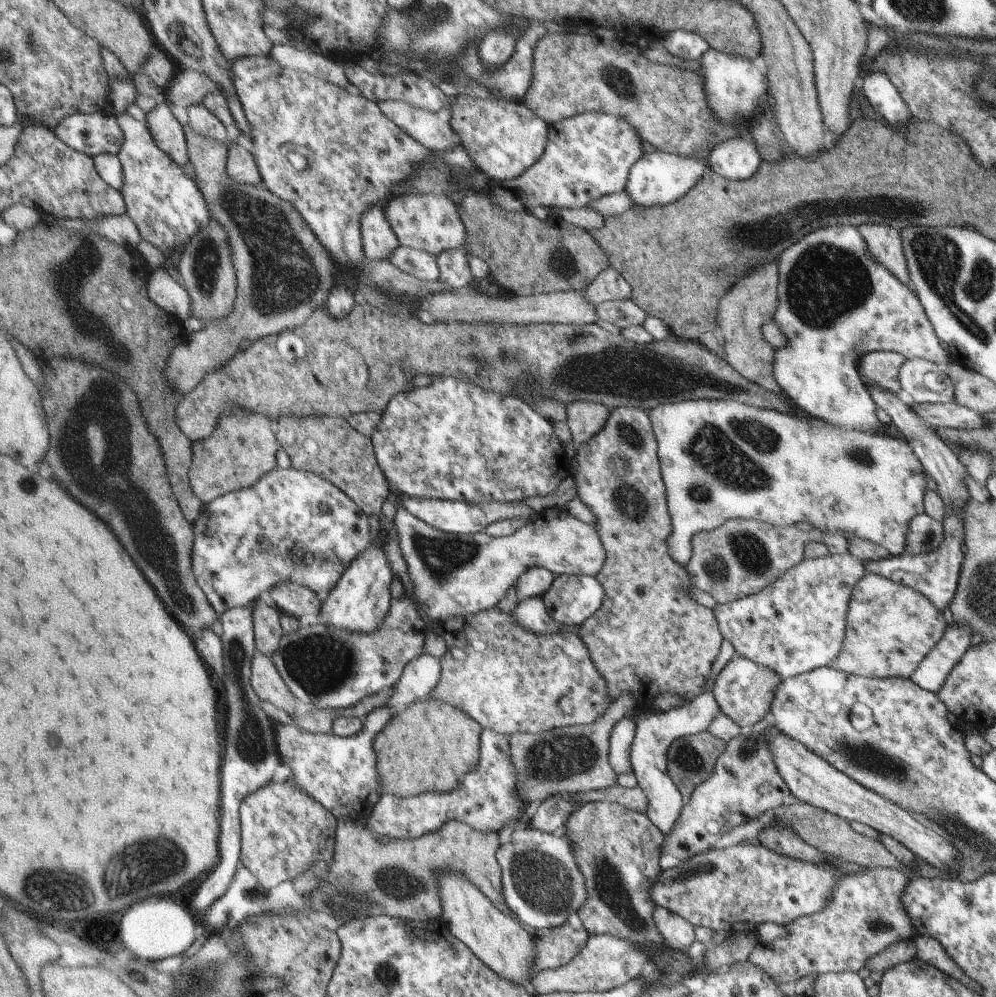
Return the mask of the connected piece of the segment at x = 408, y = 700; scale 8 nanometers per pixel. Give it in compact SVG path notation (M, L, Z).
M422 654L411 660L394 684L394 692L385 705L394 707L397 712L416 701L430 698L441 680L442 670L442 660L438 657Z

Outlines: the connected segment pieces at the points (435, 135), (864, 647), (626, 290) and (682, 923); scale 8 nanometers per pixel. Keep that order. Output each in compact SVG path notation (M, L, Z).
M382 100L377 106L382 114L427 149L444 151L457 142L451 125L440 120L436 112L428 112L400 100Z
M868 571L853 592L845 645L828 667L865 678L912 678L946 628L946 618L926 595Z
M606 268L584 292L584 298L598 306L604 302L632 301L633 288L614 268Z
M656 907L653 919L656 930L658 930L659 936L662 936L666 948L680 950L684 953L695 942L695 927L681 915Z

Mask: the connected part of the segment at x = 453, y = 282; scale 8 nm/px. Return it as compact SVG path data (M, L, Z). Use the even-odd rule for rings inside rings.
M458 248L444 250L437 255L440 270L438 280L442 282L442 286L455 292L466 289L466 286L473 280L467 256L466 252L462 253Z

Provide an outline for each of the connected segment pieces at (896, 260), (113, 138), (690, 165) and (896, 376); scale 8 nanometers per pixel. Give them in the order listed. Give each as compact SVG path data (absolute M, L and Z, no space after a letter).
M863 223L857 228L869 244L870 254L880 260L906 286L913 288L908 276L909 268L902 246L901 232L886 224Z
M114 112L109 115L78 113L64 118L53 130L60 139L67 142L74 150L89 154L92 158L106 154L106 152L119 156L126 142L126 132L124 132L124 128L122 128L122 124Z
M648 148L629 171L629 180L623 192L632 196L634 206L666 206L685 196L698 180L709 172L708 162L698 156L676 156Z
M875 351L866 354L858 363L862 383L870 386L880 386L894 394L901 393L900 371L905 363L905 356L898 352Z

